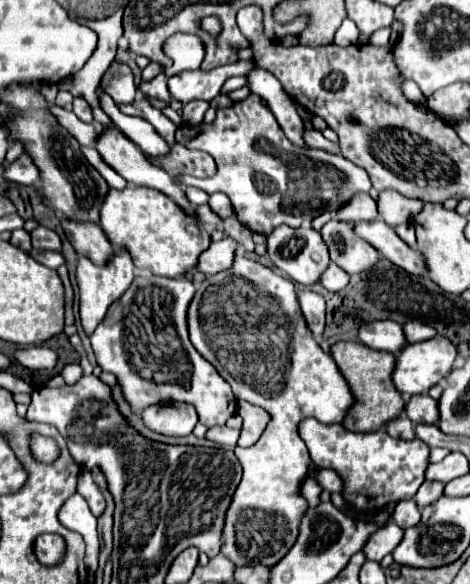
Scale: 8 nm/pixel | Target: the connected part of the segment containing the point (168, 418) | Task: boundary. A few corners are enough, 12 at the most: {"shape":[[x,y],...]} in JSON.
{"shape":[[152,405],[142,421],[154,433],[186,437],[198,423],[192,405]]}

